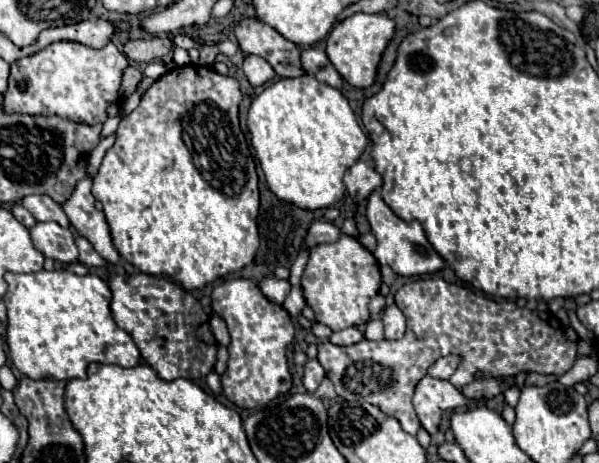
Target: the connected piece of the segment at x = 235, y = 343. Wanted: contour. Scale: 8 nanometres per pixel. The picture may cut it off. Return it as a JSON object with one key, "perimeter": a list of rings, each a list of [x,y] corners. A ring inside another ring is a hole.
{"perimeter":[[[228,280],[212,292],[214,312],[226,322],[230,332],[228,368],[220,376],[222,394],[240,408],[264,408],[274,398],[292,388],[292,374],[288,368],[286,350],[294,338],[294,324],[290,314],[272,304],[252,280]]]}

